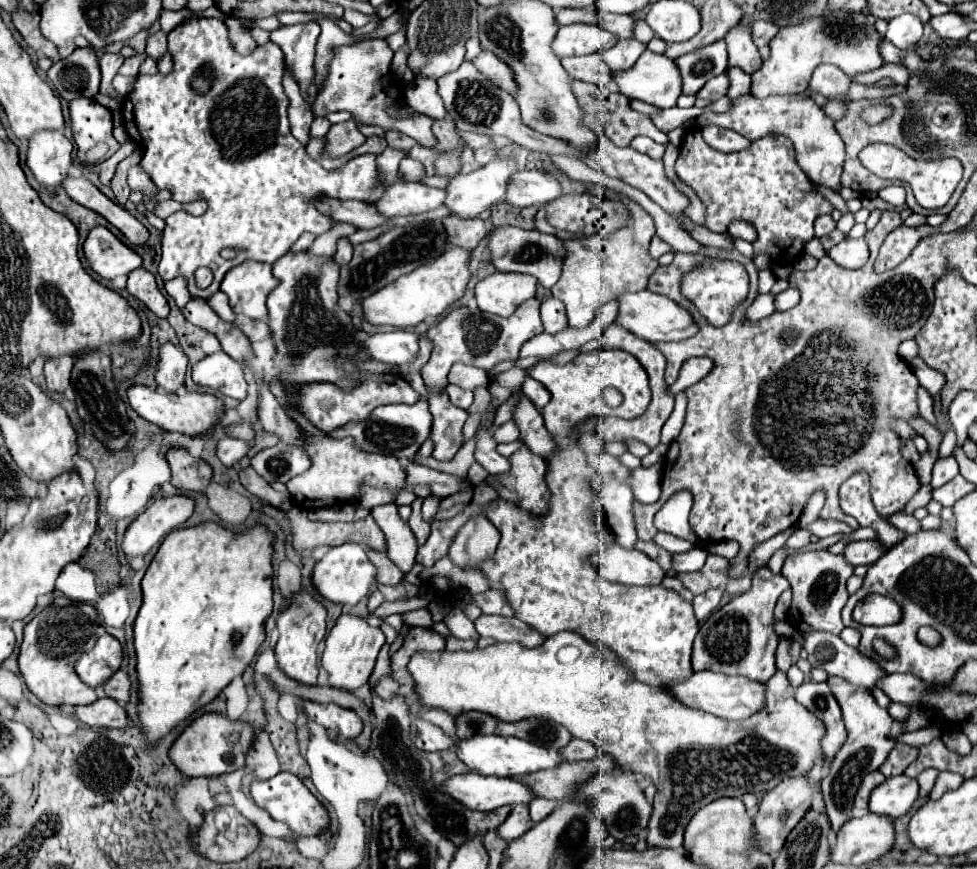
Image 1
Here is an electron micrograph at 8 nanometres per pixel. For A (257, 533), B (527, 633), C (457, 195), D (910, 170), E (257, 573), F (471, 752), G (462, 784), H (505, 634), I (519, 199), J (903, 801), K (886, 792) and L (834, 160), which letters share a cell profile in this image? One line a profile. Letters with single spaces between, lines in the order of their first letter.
A E
B H
C
D
F
G
I
J K
L

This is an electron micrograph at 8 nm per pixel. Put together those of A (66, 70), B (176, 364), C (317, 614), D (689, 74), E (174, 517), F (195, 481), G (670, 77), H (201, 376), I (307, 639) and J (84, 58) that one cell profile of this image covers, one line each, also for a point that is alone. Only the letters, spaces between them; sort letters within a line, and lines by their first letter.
A J
B
C I
D
E
F
G
H

